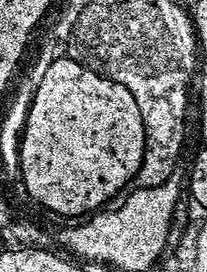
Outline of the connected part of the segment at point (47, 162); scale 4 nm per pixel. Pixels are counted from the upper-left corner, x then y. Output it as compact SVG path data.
M65 56L54 60L38 84L19 145L21 182L25 191L42 208L80 219L107 206L113 200L111 197L131 182L142 163L144 124L135 96L130 95L122 83L90 71L90 67Z

